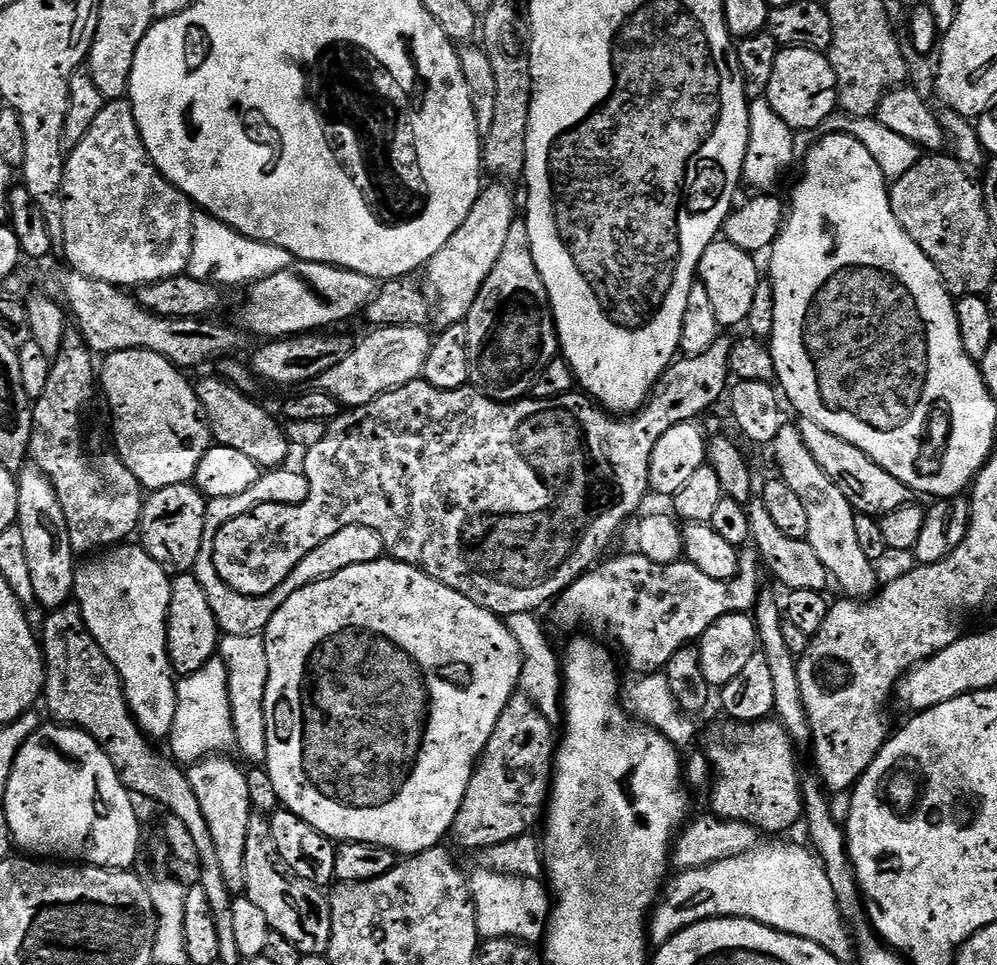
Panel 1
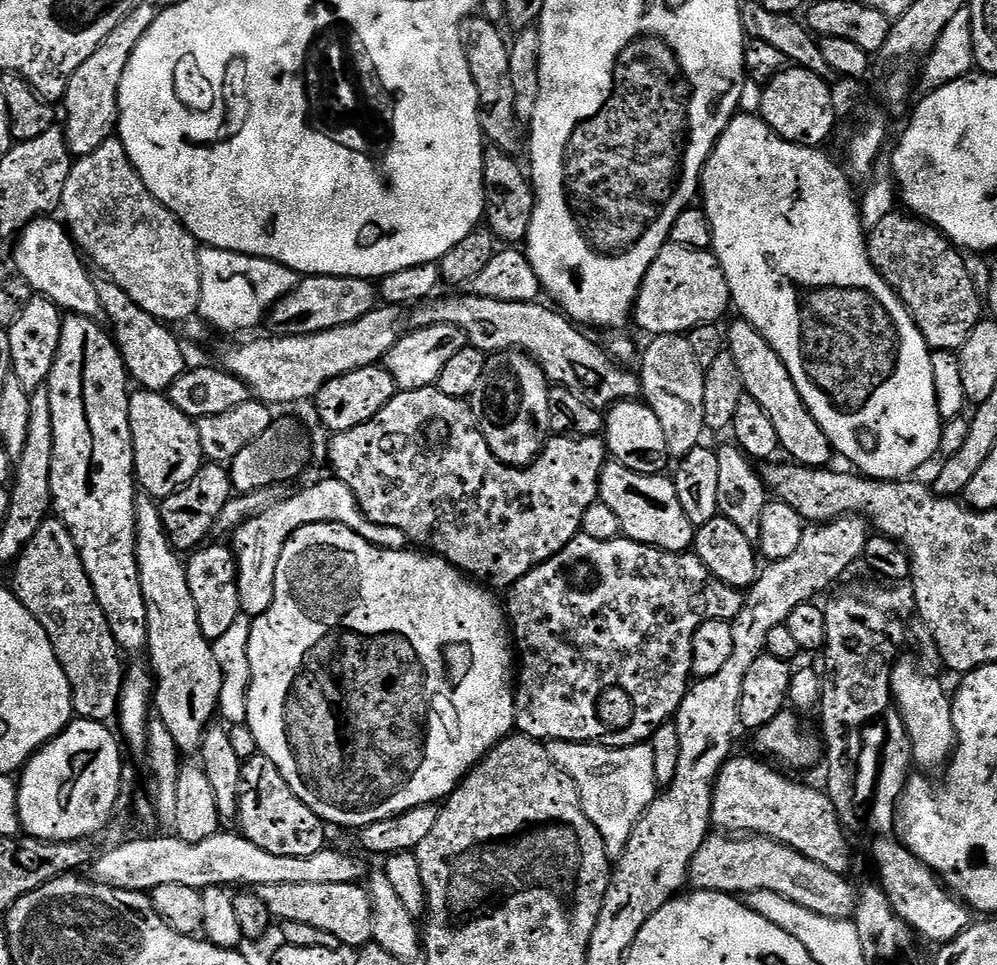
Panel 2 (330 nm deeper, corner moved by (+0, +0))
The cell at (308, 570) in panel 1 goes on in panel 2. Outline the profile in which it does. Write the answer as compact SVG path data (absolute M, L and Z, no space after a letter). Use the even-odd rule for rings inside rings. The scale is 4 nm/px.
M329 478L321 484L312 484L301 492L285 495L274 506L270 506L262 514L244 521L230 536L230 547L236 553L236 569L238 570L238 596L240 610L251 618L266 614L270 610L270 602L274 602L274 578L278 570L278 558L282 558L282 546L304 524L346 524L362 538L379 548L404 550L410 541L402 530L394 530L394 526L382 526L370 522L356 501L350 486L342 481Z

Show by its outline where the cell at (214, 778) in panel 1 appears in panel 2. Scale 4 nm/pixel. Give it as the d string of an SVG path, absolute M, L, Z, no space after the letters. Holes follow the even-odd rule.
M147 494L136 497L136 557L148 619L146 656L152 659L154 712L166 730L174 734L181 753L196 754L205 732L218 716L223 672L214 656L213 641L206 639L202 626L198 626L198 610L194 606L194 594L190 594L185 561L170 542L159 503Z

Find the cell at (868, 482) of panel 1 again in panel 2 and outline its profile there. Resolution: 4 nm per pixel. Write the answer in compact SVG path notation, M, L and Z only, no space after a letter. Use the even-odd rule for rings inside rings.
M736 318L736 321L728 328L727 351L738 362L738 372L742 374L742 382L747 396L754 398L766 415L774 430L778 433L783 455L789 461L803 464L805 468L827 468L833 462L834 449L826 438L822 426L814 422L814 414L802 402L802 394L798 394L798 386L794 386L794 378L790 378L790 370L778 358L776 351L762 338L759 330L748 320Z

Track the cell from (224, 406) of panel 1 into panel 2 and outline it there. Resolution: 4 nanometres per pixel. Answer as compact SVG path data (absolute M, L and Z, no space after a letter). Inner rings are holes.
M107 278L96 280L100 292L100 305L104 310L110 335L116 341L116 349L122 354L122 362L128 368L128 375L136 380L141 389L149 392L167 393L172 383L186 371L184 352L180 349L181 337L171 332L165 321L150 315L130 294L126 294L115 282Z

